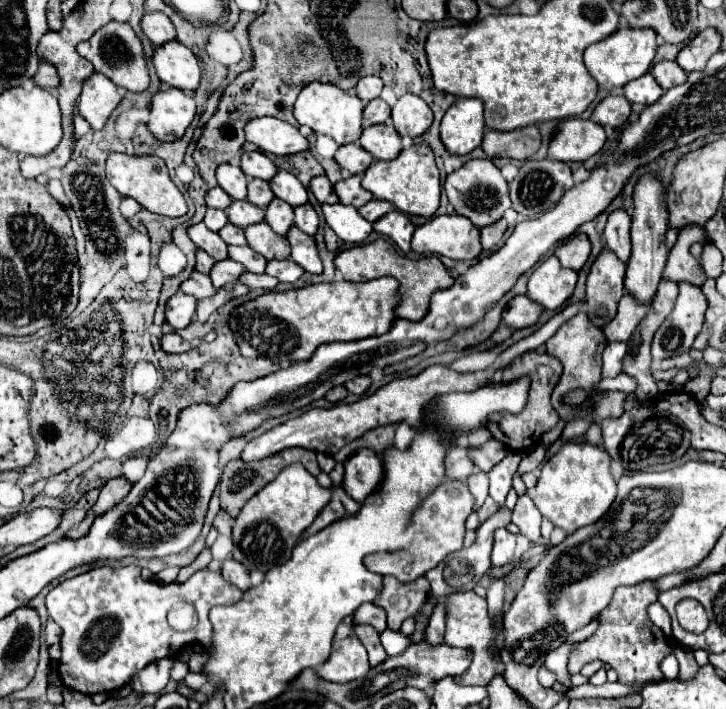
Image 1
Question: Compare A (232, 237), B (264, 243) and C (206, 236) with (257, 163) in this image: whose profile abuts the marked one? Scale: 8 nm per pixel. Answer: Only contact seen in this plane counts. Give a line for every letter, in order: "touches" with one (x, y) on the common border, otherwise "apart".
A: apart
B: apart
C: apart

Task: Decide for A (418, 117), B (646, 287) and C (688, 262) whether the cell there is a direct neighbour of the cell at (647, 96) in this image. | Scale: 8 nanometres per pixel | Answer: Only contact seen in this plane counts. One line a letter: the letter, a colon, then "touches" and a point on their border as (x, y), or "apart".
A: apart
B: apart
C: apart

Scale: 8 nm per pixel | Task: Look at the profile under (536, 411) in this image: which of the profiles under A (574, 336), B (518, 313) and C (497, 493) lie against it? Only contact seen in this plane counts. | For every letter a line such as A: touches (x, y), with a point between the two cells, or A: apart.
A: touches (556, 382)
B: apart
C: touches (515, 450)

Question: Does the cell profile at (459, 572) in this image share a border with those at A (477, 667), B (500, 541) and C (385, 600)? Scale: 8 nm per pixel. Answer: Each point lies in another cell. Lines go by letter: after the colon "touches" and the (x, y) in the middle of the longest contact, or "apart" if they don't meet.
A: touches (460, 591)
B: touches (492, 544)
C: touches (428, 584)

